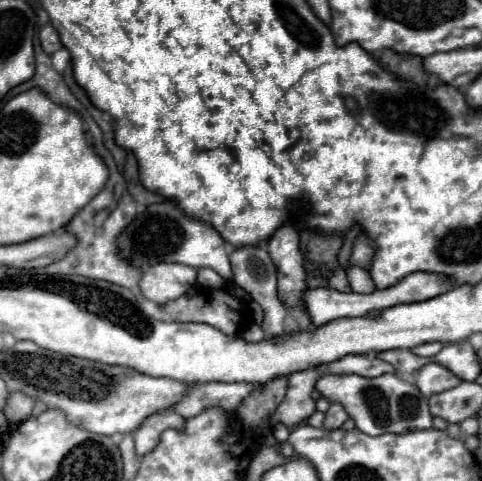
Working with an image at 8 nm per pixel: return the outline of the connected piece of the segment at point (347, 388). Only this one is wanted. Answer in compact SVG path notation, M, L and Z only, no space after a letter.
M380 375L374 379L366 377L320 377L316 381L316 389L328 399L328 401L338 401L344 405L348 415L354 419L356 427L366 433L366 435L384 435L384 433L394 433L394 435L404 435L412 431L424 431L432 429L432 415L428 409L428 401L422 397L416 385L402 381L398 375Z

